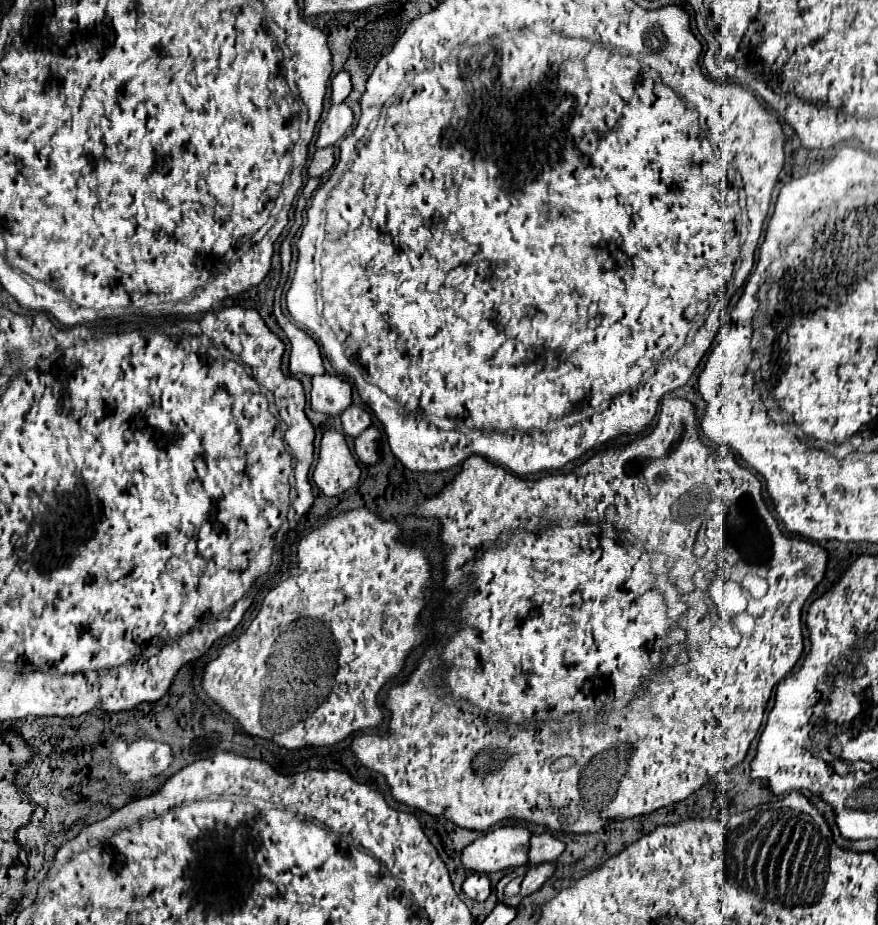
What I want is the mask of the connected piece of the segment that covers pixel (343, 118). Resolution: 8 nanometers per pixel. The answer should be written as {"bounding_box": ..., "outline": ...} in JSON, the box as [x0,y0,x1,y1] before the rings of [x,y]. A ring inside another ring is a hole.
{"bounding_box":[316,102,354,148],"outline":[[[344,102],[342,104],[332,104],[330,110],[328,110],[326,120],[320,124],[316,148],[334,146],[348,132],[352,122],[354,122],[354,114]]]}

